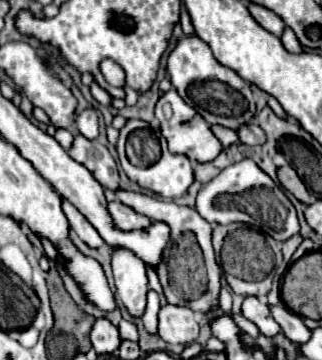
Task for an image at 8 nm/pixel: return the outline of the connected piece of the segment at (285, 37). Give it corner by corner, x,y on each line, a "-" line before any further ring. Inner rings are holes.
287,27
287,29
285,29
285,33
281,35
281,43
283,43
283,47
285,47
289,53
303,53
301,43
297,41
295,33
293,33
289,27

